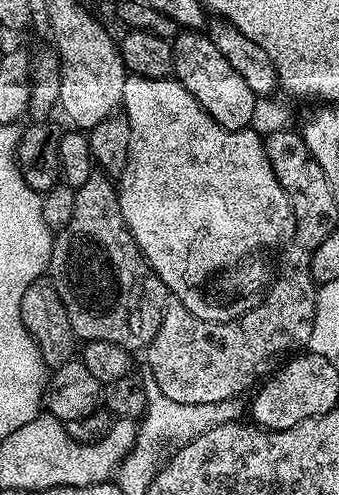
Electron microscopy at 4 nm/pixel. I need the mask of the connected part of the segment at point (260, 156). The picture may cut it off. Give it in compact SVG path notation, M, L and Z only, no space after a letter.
M130 74L123 85L121 102L123 104L123 113L127 117L129 128L131 129L127 165L123 169L123 173L119 176L119 182L116 184L117 200L121 206L123 221L131 233L135 245L141 250L141 256L145 258L146 263L149 264L149 268L161 278L163 285L169 290L170 296L178 299L179 302L185 299L185 302L189 303L189 306L193 307L196 311L205 311L206 304L193 305L191 303L191 297L193 295L199 296L196 287L197 283L205 278L206 272L213 271L216 267L221 267L223 261L232 262L232 253L229 251L229 247L231 247L231 241L233 239L278 240L287 236L291 226L290 212L287 209L289 206L289 195L283 189L283 185L279 185L279 181L275 177L273 166L265 152L264 138L260 134L257 136L253 132L253 129L243 131L228 131L227 129L223 129L223 125L216 123L201 108L199 101L195 97L191 97L191 93L187 93L187 89L176 77L148 79L142 75Z

